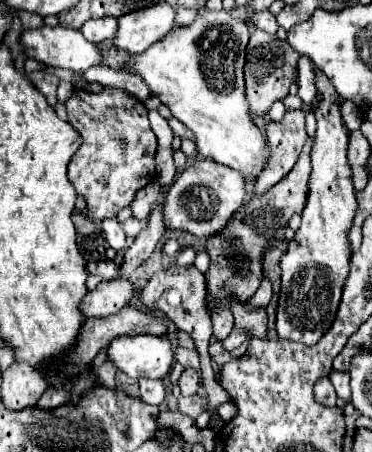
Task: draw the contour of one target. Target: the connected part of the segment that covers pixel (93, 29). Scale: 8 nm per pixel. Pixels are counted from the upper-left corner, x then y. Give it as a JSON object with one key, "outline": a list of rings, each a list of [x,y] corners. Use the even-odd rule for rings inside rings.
{"outline":[[[105,16],[99,20],[87,20],[87,24],[83,24],[81,32],[89,42],[101,42],[101,40],[111,40],[117,32],[117,18],[115,16]]]}

